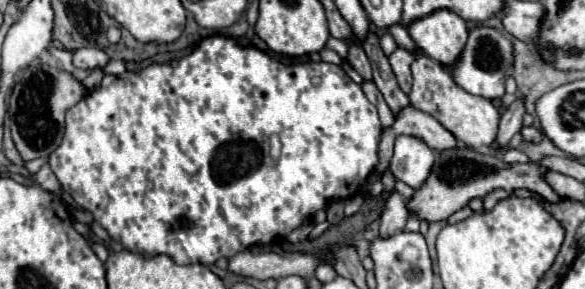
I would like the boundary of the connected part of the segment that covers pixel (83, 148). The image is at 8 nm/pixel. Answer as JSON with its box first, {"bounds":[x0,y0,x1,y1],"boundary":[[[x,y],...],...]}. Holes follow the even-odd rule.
{"bounds":[49,36,381,264],"boundary":[[[209,36],[201,40],[201,44],[189,54],[183,56],[177,66],[171,64],[151,64],[139,72],[123,72],[119,76],[105,76],[101,86],[87,92],[87,96],[75,104],[67,112],[67,128],[61,146],[49,156],[49,164],[63,186],[71,194],[71,198],[85,210],[93,214],[93,218],[109,232],[109,236],[123,244],[123,248],[131,252],[139,252],[145,256],[167,254],[177,264],[215,264],[221,256],[231,258],[237,252],[253,244],[269,244],[275,238],[285,238],[295,228],[299,228],[307,218],[311,218],[317,210],[325,208],[331,200],[347,200],[357,194],[369,174],[373,174],[377,166],[377,146],[381,138],[381,122],[377,116],[377,108],[369,104],[359,84],[355,84],[341,66],[327,62],[283,62],[275,56],[249,46],[239,46],[233,38],[227,36]],[[311,76],[321,76],[321,84],[313,86]],[[279,134],[281,138],[281,154],[271,164],[269,156],[269,136]]]}

